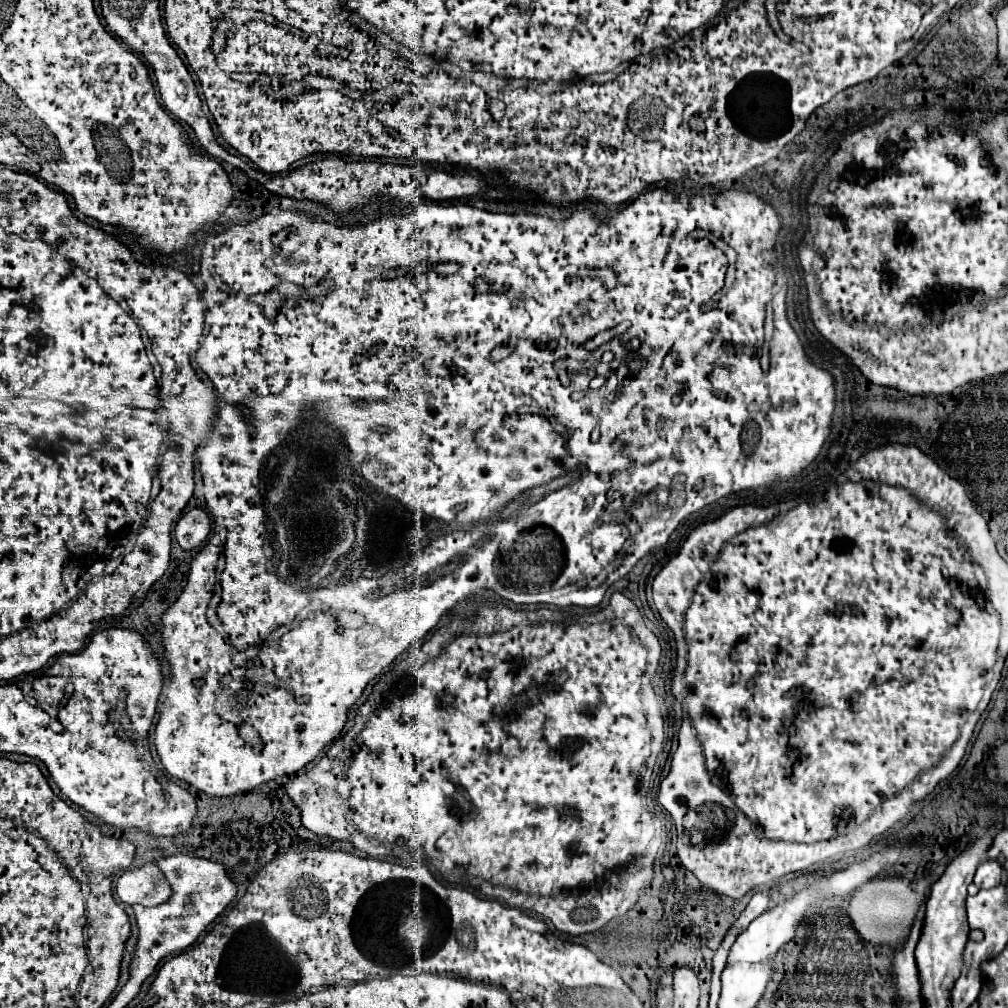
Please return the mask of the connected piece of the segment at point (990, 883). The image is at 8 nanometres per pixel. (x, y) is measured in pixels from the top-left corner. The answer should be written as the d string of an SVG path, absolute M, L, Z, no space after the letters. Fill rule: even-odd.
M990 860L978 866L976 876L974 876L974 884L978 888L994 888L1000 882L1002 882L1002 866L996 860Z

